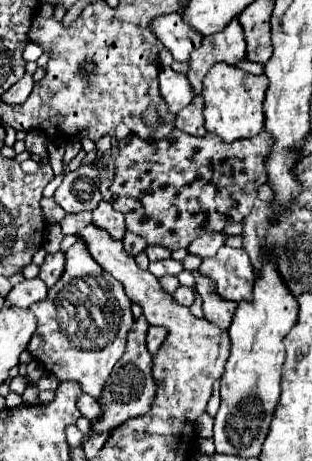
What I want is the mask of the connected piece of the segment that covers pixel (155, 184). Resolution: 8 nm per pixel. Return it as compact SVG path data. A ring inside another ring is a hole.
M175 128L161 140L141 140L135 134L119 142L119 154L109 158L97 158L97 170L101 176L101 196L117 212L123 212L129 232L147 240L147 244L159 244L169 250L187 248L195 236L221 232L225 224L241 222L253 208L257 188L267 182L265 160L271 154L271 134L259 132L255 138L223 142L215 134L191 136Z

